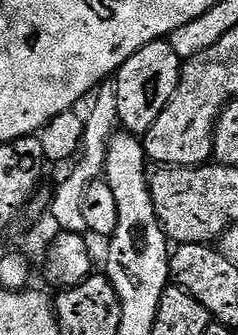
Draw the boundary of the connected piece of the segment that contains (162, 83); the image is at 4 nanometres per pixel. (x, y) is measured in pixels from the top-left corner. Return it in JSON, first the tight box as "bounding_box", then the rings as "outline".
{"bounding_box":[114,40,182,135],"outline":[[[168,40],[155,41],[142,51],[134,51],[126,63],[116,70],[114,84],[116,86],[116,98],[118,99],[118,115],[121,126],[133,135],[143,135],[154,127],[158,115],[166,111],[166,103],[178,91],[178,79],[182,59],[174,55],[174,47],[170,47]]]}

